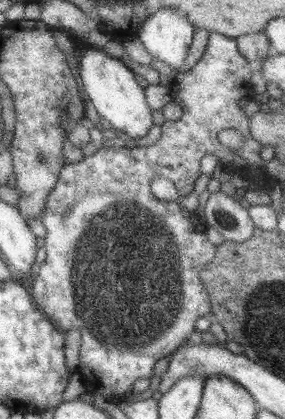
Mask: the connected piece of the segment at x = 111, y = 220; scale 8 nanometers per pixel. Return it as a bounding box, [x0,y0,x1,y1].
[27,32,265,401]

